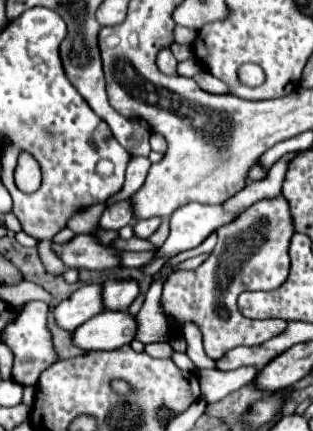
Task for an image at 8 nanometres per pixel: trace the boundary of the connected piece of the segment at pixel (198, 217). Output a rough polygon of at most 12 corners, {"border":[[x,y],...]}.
{"border":[[289,158],[221,205],[181,206],[171,234],[143,270],[199,246],[257,200],[277,196]]}

